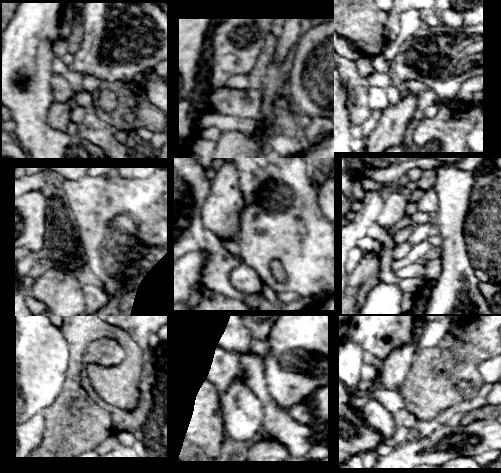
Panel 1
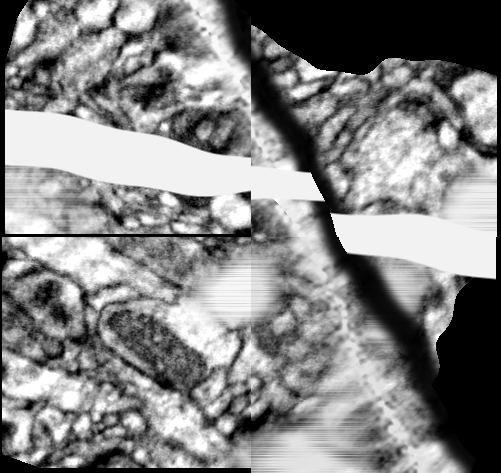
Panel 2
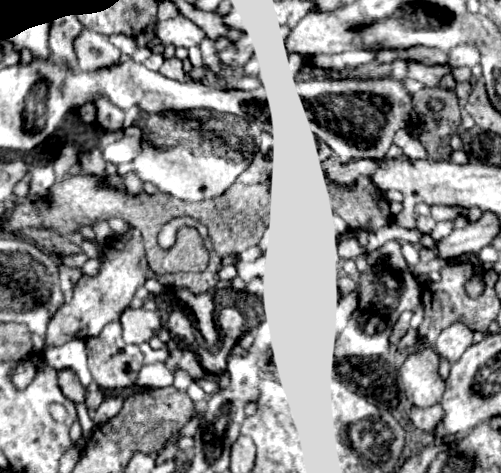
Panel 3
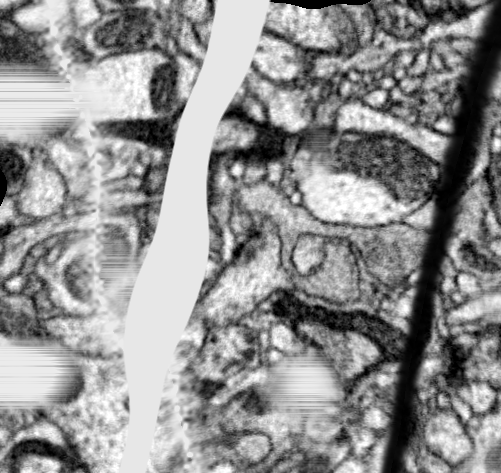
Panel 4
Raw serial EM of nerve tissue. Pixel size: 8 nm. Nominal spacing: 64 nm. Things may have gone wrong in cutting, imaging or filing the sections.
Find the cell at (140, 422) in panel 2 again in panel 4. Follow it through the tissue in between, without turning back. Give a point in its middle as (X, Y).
(379, 98)

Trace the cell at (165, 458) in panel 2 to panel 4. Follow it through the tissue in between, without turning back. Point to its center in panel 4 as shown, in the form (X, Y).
(279, 61)

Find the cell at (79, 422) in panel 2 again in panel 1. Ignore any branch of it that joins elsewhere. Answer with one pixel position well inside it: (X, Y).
(396, 203)

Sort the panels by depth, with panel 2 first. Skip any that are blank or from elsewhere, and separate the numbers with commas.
2, 3, 1, 4

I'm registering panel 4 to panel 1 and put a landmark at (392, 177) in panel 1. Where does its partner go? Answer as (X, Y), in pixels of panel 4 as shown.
(363, 54)

